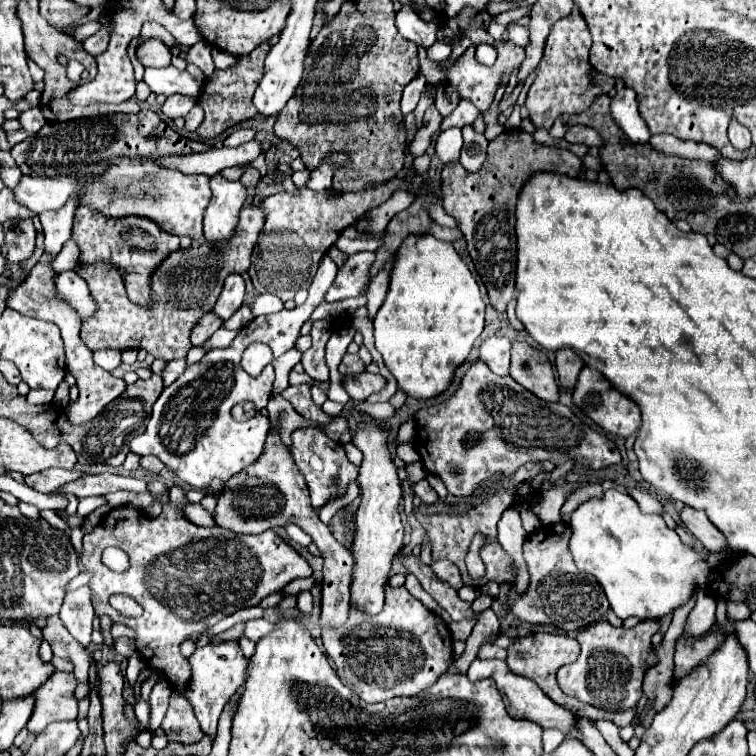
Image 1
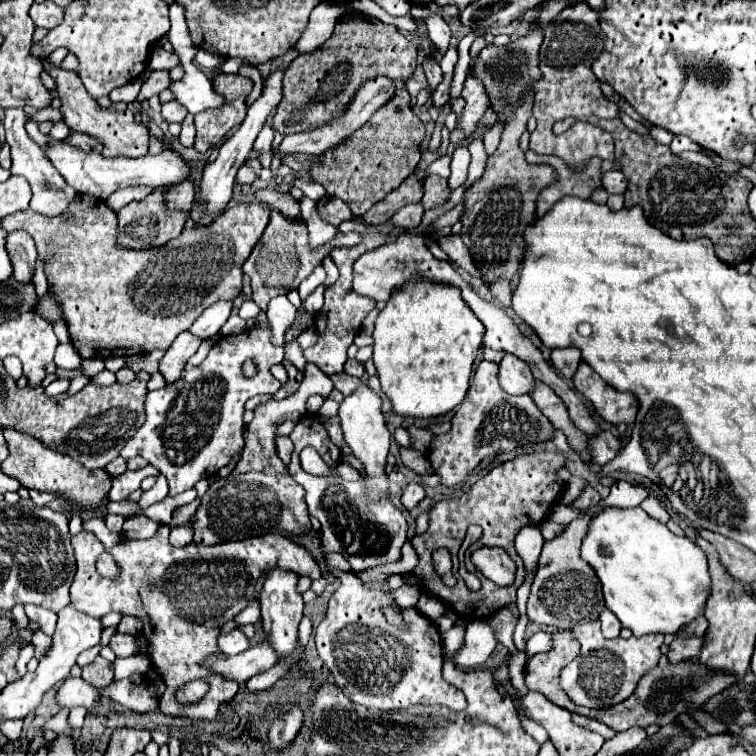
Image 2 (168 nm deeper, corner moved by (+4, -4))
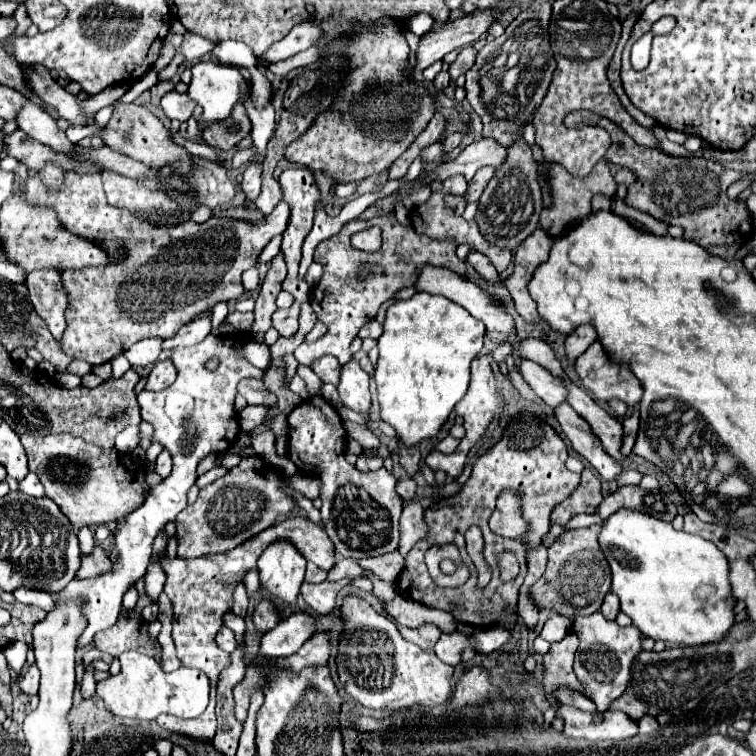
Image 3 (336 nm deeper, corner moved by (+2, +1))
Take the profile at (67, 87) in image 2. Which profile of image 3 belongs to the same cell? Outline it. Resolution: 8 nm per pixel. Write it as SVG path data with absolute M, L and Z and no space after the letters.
M115 103L113 117L109 123L99 131L99 137L105 141L107 147L111 147L117 153L123 153L135 161L141 161L145 165L175 165L181 173L189 173L191 167L191 155L177 143L169 139L167 129L163 123L145 107L139 107L135 103Z

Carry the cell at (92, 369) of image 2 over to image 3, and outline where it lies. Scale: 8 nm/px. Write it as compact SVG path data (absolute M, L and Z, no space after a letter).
M75 359L75 361L71 361L71 365L67 367L67 373L73 373L73 375L79 375L79 377L83 377L83 375L87 375L91 369L93 369L93 367L91 367L87 361Z

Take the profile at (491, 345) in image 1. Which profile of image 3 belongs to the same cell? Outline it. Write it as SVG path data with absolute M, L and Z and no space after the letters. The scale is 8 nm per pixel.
M523 359L519 365L519 373L523 375L523 379L527 381L527 385L549 405L549 407L557 407L565 401L567 391L563 387L563 383L559 383L559 379L555 379L547 369L539 367L533 361Z

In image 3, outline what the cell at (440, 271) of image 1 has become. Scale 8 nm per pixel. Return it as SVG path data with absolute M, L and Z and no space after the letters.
M413 295L407 301L397 301L387 309L383 335L379 337L379 361L375 367L375 383L381 403L381 419L389 423L405 445L415 445L427 437L435 437L447 421L453 407L463 399L469 385L469 365L481 351L485 325L469 311L435 295Z

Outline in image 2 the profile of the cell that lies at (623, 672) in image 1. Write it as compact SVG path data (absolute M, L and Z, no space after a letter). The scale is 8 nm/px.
M599 620L581 624L573 628L575 638L581 642L581 652L579 656L567 664L561 672L561 686L565 688L567 696L581 706L589 708L607 708L613 704L623 702L629 698L639 682L639 678L657 666L657 660L661 656L659 646L663 644L663 636L631 636L631 638L615 638L607 640L601 634Z

